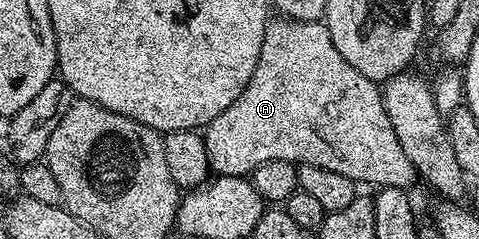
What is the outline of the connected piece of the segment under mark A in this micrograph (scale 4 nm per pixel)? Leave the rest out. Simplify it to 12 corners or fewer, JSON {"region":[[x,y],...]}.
{"region":[[268,21],[202,131],[214,173],[269,160],[374,188],[417,175],[382,89],[322,21]]}

